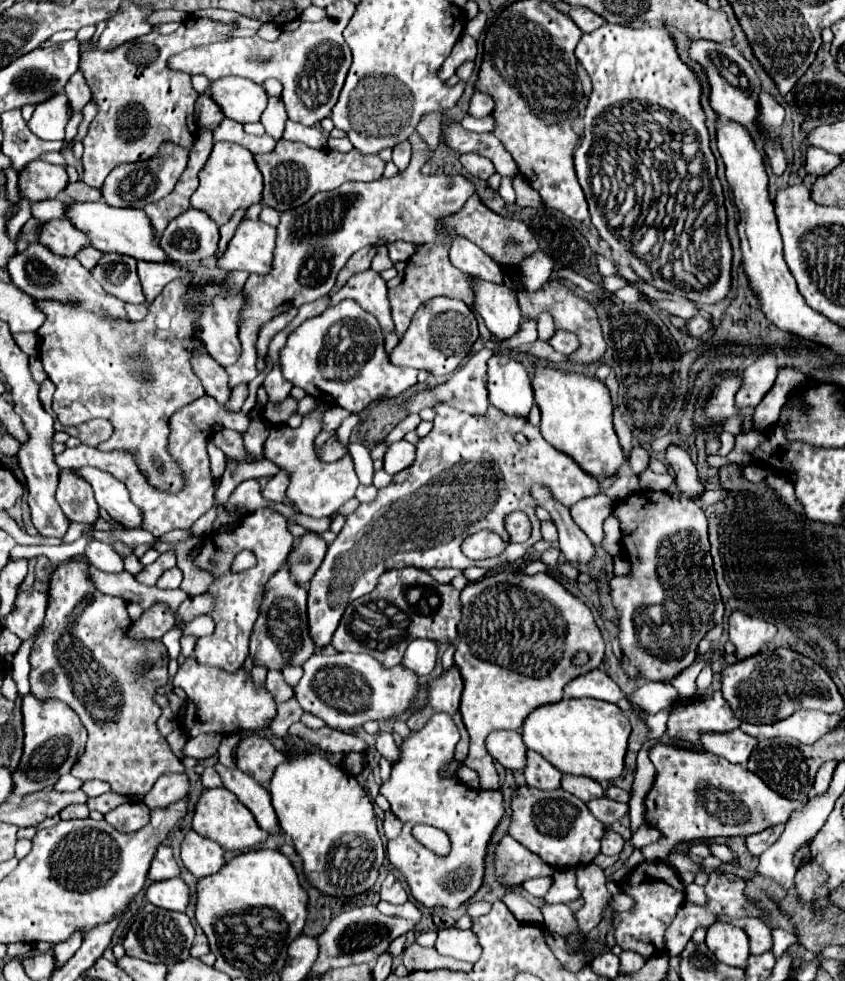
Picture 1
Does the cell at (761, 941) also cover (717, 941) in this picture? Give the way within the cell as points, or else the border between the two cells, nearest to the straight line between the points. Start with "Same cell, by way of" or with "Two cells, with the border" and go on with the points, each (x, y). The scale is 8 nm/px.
Two cells, with the border (717, 921), (733, 924), (734, 926), (740, 927), (742, 928), (742, 930), (747, 931), (751, 955)

